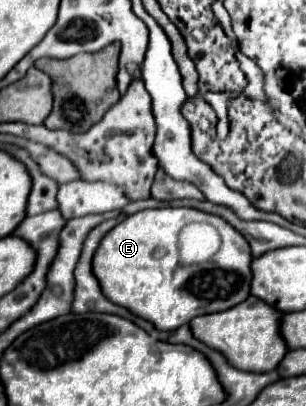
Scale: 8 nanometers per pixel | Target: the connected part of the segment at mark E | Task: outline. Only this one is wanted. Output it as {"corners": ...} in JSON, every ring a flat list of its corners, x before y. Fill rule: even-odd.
{"corners":[[154,208,128,216,100,242,92,264,106,298,150,320,158,330,176,330,196,316,228,310,244,302,252,288,252,252,246,238,220,216,194,208],[188,222,208,222,222,236,220,252,206,264,186,266,178,258,178,232]]}

